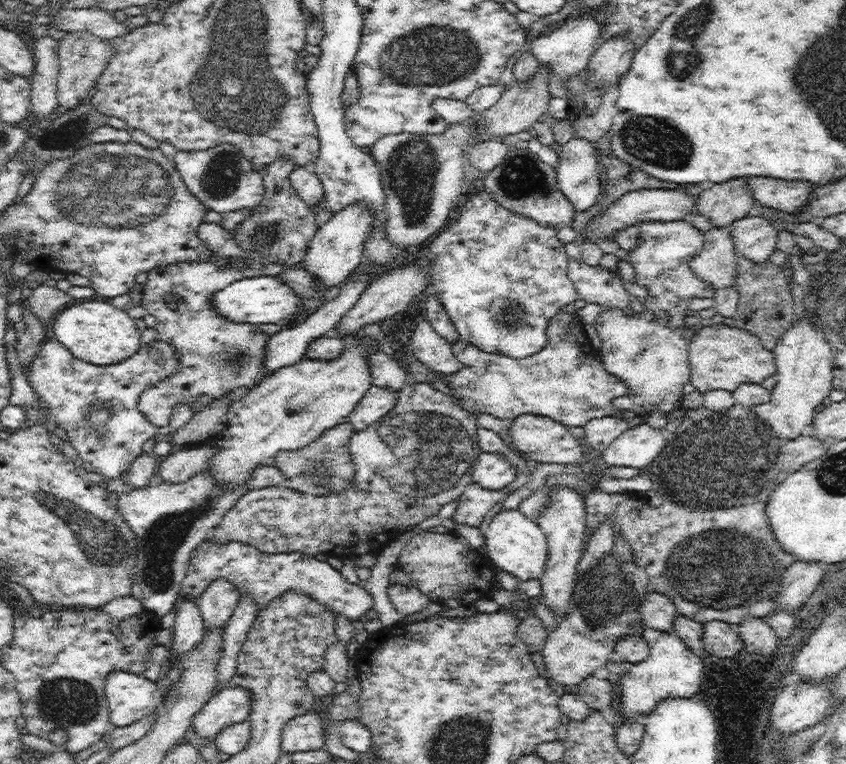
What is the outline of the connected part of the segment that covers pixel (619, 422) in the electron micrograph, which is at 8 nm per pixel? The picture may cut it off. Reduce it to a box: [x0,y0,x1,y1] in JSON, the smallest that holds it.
[584,415,628,450]

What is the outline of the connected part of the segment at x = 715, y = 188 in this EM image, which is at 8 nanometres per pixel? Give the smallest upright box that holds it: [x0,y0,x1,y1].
[691,178,755,228]

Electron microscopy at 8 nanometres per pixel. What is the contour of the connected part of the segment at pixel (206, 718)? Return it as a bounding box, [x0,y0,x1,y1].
[191,686,252,742]

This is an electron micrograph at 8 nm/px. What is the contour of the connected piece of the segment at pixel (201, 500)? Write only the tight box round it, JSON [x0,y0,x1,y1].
[116,464,285,617]

